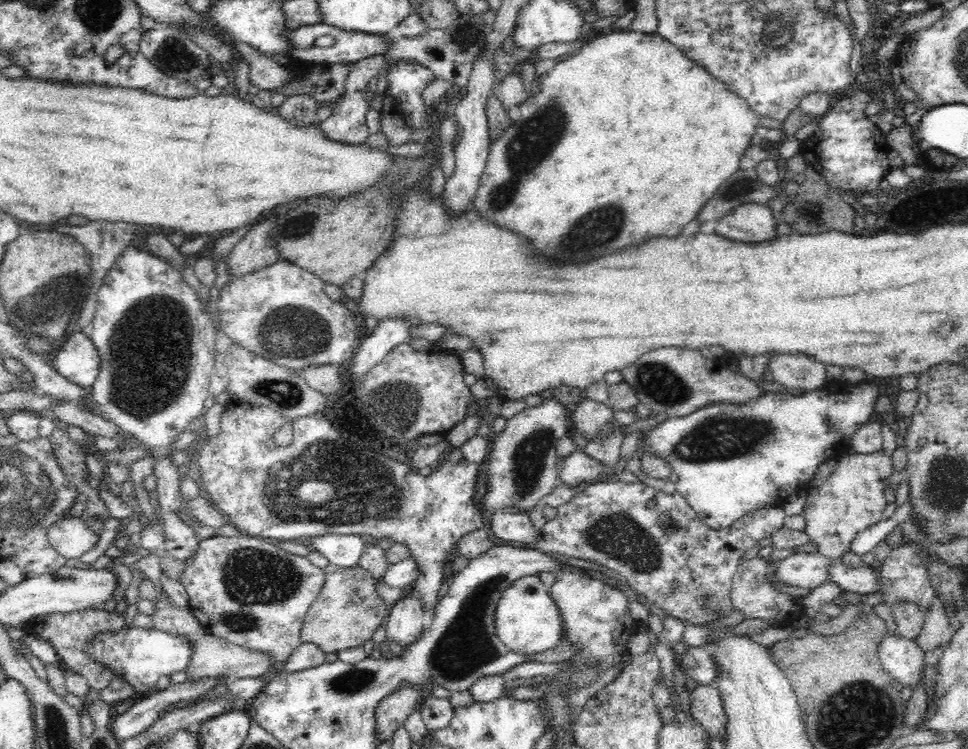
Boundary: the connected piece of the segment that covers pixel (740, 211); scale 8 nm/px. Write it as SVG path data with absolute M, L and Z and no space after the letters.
M746 202L720 218L715 233L738 242L762 242L776 238L776 219L765 204Z

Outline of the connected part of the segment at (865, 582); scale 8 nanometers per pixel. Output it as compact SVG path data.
M840 560L831 562L825 582L839 586L842 591L867 595L876 592L878 588L876 577L875 569L871 566L862 563L854 568Z

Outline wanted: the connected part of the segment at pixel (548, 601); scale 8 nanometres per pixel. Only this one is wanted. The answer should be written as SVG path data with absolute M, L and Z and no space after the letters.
M537 575L520 577L504 590L497 604L495 630L498 639L509 650L522 655L540 654L566 642L560 611L550 596L549 588Z

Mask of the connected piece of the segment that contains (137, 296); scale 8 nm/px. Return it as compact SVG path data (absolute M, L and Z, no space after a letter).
M130 246L115 261L104 283L98 288L95 314L88 328L89 337L100 357L99 373L89 389L89 398L102 411L97 416L118 426L119 433L132 440L133 445L147 448L149 456L157 458L152 475L156 477L160 520L165 524L164 549L170 557L185 562L196 554L200 540L195 529L178 517L184 500L179 489L182 482L178 475L180 470L172 465L172 443L192 420L206 413L204 402L209 395L208 385L216 360L214 323L198 294L184 281L181 272L166 260Z

